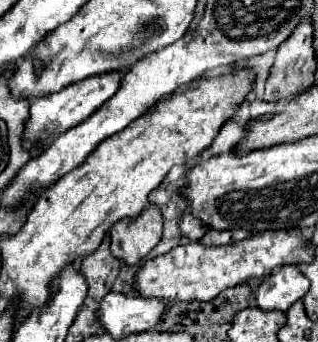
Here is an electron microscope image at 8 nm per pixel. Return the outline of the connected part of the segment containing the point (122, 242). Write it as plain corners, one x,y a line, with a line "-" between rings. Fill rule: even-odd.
149,205
135,219
121,219
111,227
111,251
127,265
135,265
159,243
161,233
161,211
157,205

